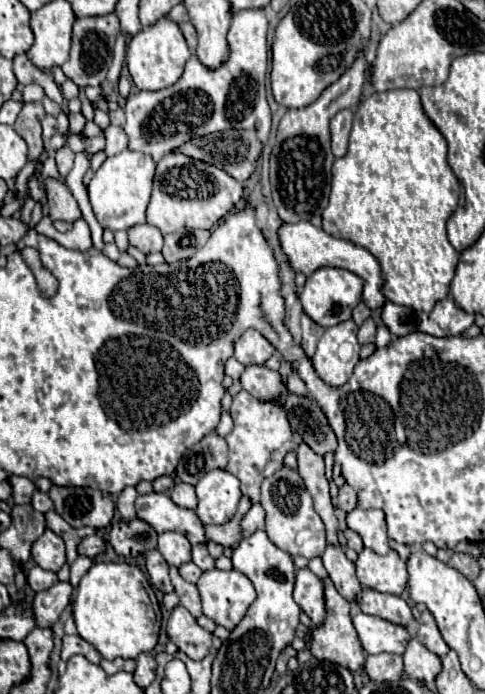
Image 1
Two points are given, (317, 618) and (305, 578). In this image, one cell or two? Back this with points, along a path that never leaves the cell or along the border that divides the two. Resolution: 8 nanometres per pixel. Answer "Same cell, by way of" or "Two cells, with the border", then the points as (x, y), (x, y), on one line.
Same cell, by way of (316, 585)

